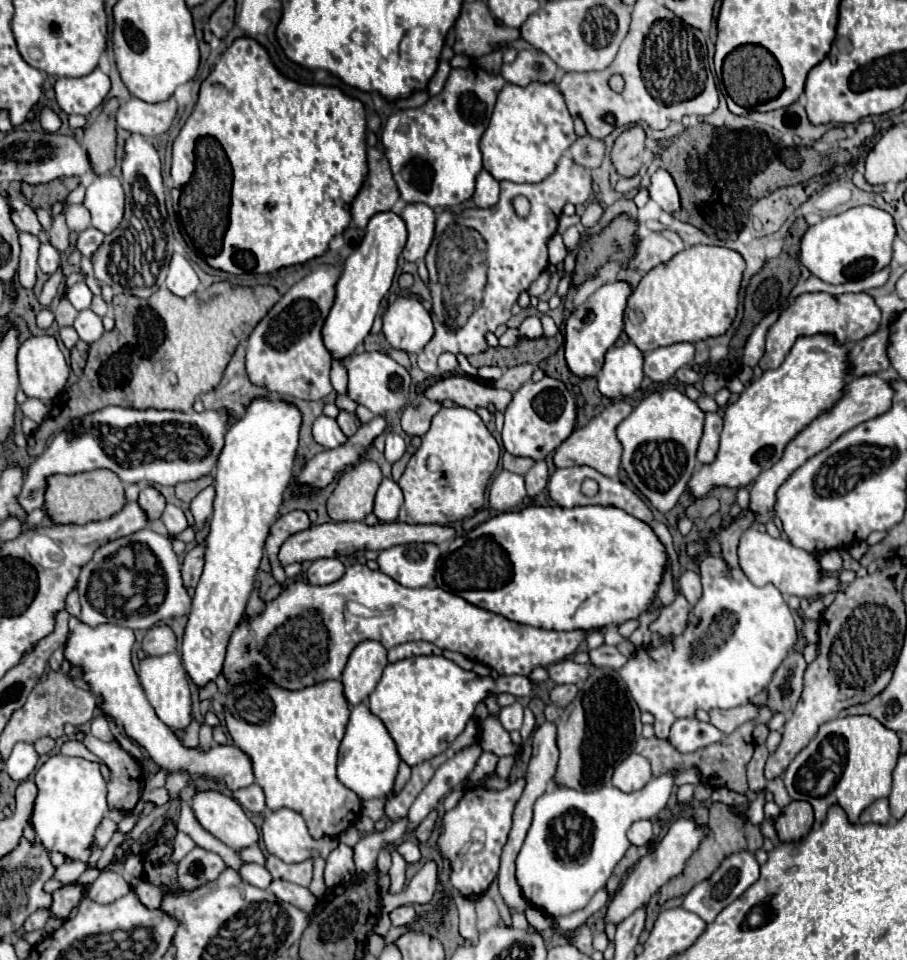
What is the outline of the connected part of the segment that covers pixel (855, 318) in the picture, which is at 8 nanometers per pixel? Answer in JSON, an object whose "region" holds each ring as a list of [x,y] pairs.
{"region":[[[805,292],[795,298],[793,304],[789,304],[777,322],[767,332],[767,350],[763,358],[759,360],[761,370],[779,368],[779,364],[785,360],[787,352],[795,344],[799,336],[811,336],[811,334],[835,334],[837,342],[851,342],[861,340],[863,336],[869,336],[881,326],[881,310],[875,304],[875,300],[867,292],[859,294],[827,294],[827,292]]]}

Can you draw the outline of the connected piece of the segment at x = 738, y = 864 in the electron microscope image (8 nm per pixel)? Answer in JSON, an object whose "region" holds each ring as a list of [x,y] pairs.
{"region":[[[735,852],[721,862],[721,866],[711,874],[711,878],[699,882],[689,894],[685,894],[681,908],[701,916],[709,924],[717,918],[717,914],[725,906],[729,906],[735,898],[739,898],[757,878],[759,878],[759,864],[757,864],[755,856],[751,852]]]}

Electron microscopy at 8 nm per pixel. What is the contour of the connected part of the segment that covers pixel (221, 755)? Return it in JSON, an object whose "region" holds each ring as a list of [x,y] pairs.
{"region":[[[71,616],[68,626],[69,638],[63,650],[65,660],[69,660],[71,666],[81,670],[81,678],[89,684],[91,694],[103,698],[99,710],[111,716],[117,724],[121,724],[123,732],[141,748],[145,748],[147,754],[153,758],[153,762],[159,766],[159,772],[153,778],[145,778],[145,790],[165,786],[167,776],[175,772],[187,772],[191,778],[211,778],[223,784],[227,790],[239,790],[255,782],[251,758],[239,746],[215,744],[209,750],[187,748],[183,746],[181,738],[157,718],[131,662],[131,650],[135,642],[135,634],[131,628],[117,624],[101,624],[93,628],[83,624],[75,616]]]}

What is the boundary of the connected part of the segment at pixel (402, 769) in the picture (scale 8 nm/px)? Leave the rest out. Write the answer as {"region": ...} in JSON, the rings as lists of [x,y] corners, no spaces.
{"region":[[[400,762],[399,770],[395,779],[395,784],[393,786],[393,790],[390,794],[388,794],[387,798],[391,798],[397,795],[404,785],[407,783],[411,776],[411,767],[409,767],[405,762]]]}

